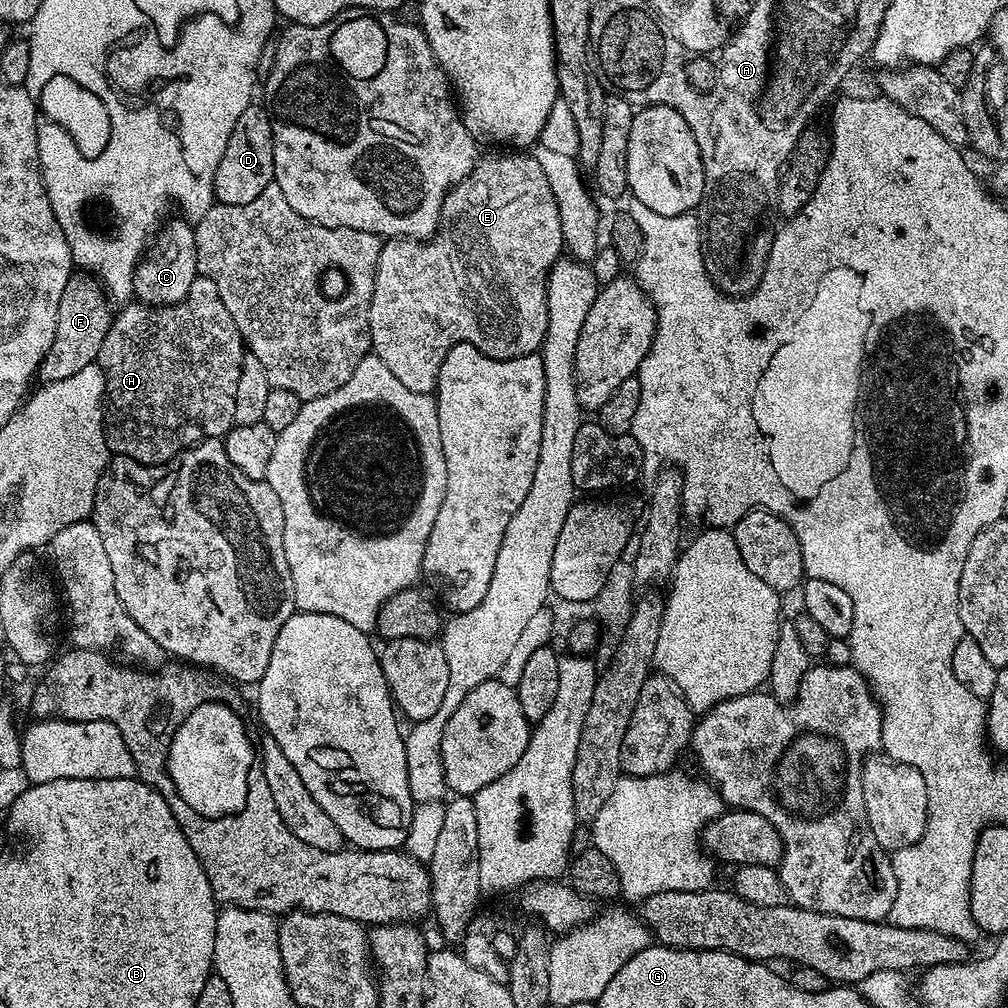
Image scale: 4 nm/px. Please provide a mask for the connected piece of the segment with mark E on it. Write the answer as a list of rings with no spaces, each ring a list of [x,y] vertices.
[[[512,150],[509,156],[488,156],[477,159],[474,170],[462,182],[458,182],[448,191],[442,202],[440,225],[429,240],[405,240],[388,238],[380,245],[378,266],[374,274],[374,294],[370,298],[368,311],[368,336],[372,339],[371,351],[382,362],[386,362],[394,378],[402,382],[402,386],[427,396],[435,393],[436,379],[440,373],[442,362],[453,344],[473,344],[484,356],[495,360],[509,360],[525,356],[531,352],[539,353],[544,346],[544,335],[548,329],[548,274],[561,259],[565,251],[562,238],[562,218],[558,214],[558,202],[550,190],[550,182],[546,182],[546,173],[538,166],[535,155],[525,154],[520,150]]]

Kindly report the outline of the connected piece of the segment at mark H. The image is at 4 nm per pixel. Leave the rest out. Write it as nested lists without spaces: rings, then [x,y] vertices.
[[[198,275],[184,300],[178,301],[176,304],[155,307],[141,302],[128,302],[121,308],[124,309],[121,312],[119,309],[113,315],[112,325],[106,334],[106,342],[102,342],[98,361],[100,367],[104,369],[104,395],[106,397],[104,437],[108,443],[109,453],[137,460],[139,464],[164,464],[167,460],[173,460],[174,457],[185,452],[187,448],[193,448],[195,444],[227,436],[229,430],[236,424],[234,393],[238,391],[238,374],[242,370],[246,345],[240,336],[238,326],[234,326],[234,318],[230,318],[230,310],[226,310],[226,306],[222,302],[222,294],[218,294],[218,286],[214,282],[210,282],[210,278]]]

